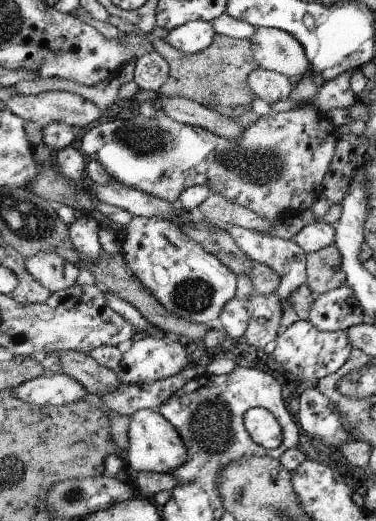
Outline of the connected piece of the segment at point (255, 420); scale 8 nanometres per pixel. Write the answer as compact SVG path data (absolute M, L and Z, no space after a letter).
M251 408L243 417L252 441L267 450L278 449L284 439L281 425L267 408Z

